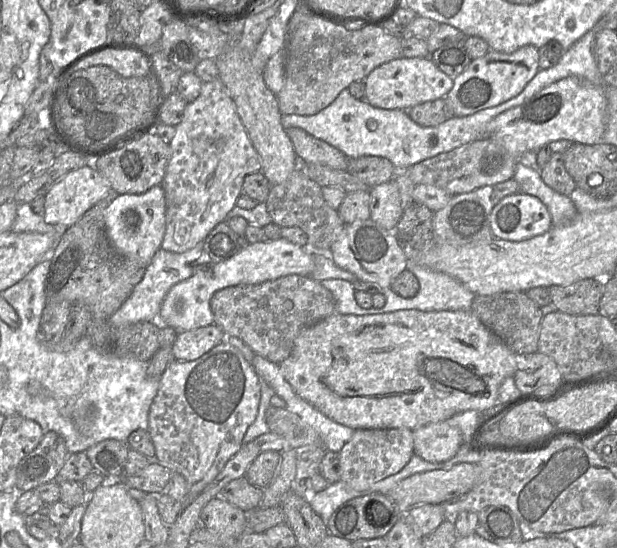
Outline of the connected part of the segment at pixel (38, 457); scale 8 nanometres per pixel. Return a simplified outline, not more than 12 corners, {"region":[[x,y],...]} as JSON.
{"region":[[44,433],[16,471],[17,493],[55,481],[70,455]]}

